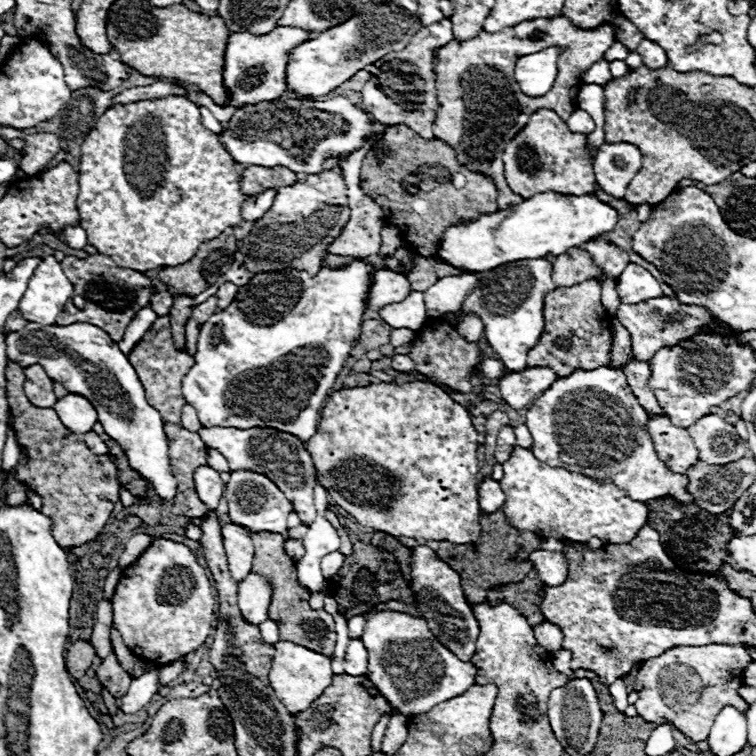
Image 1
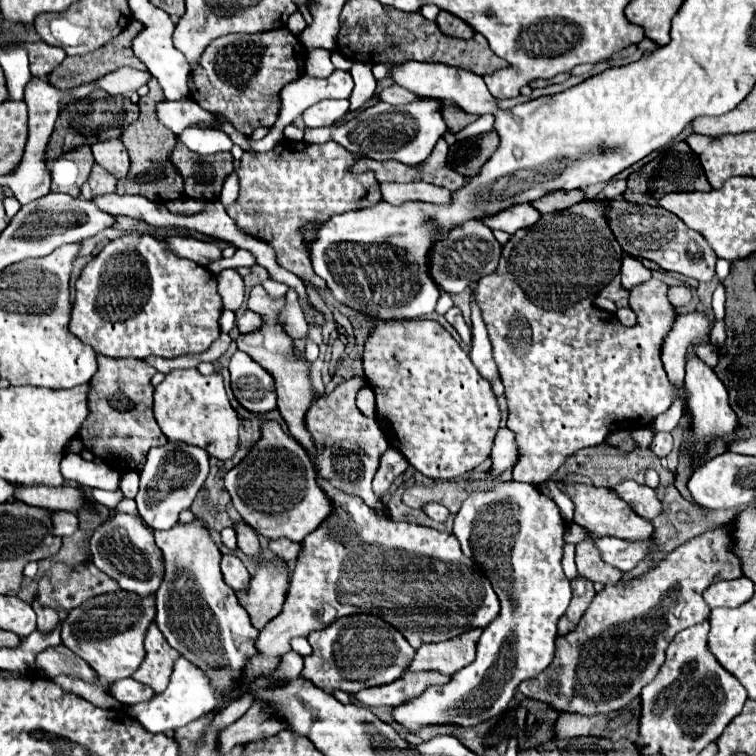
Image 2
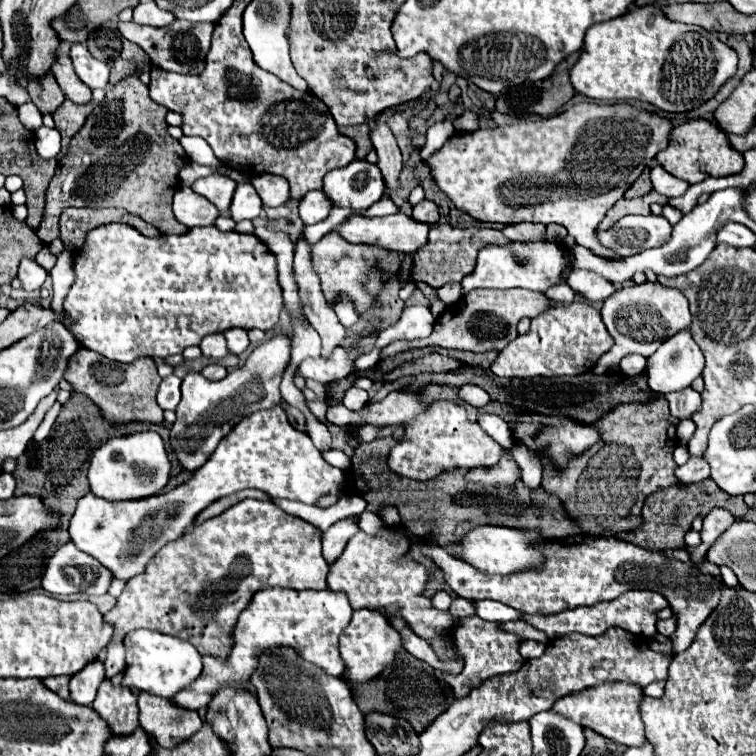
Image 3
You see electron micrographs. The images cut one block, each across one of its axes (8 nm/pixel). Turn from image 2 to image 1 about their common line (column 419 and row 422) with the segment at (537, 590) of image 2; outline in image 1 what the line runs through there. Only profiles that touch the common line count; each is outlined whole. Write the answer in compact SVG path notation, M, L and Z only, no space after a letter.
M716 414L702 416L696 424L688 428L690 436L700 450L700 460L708 464L730 464L748 456L748 444L740 440L736 428Z

